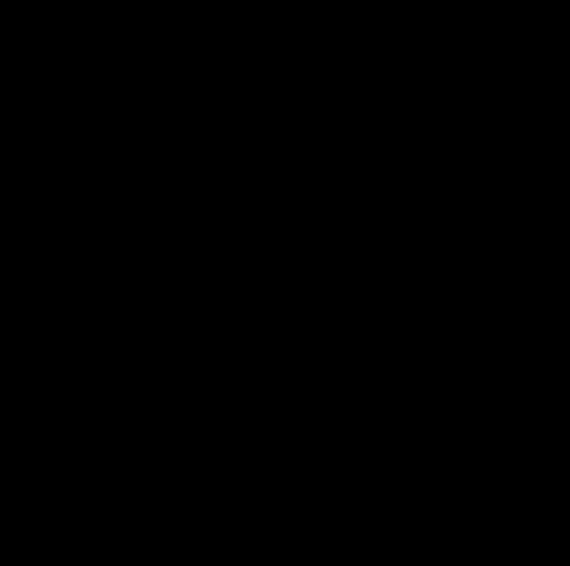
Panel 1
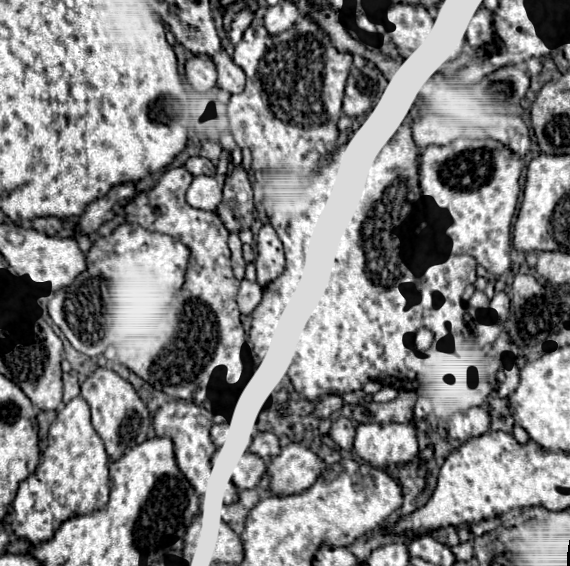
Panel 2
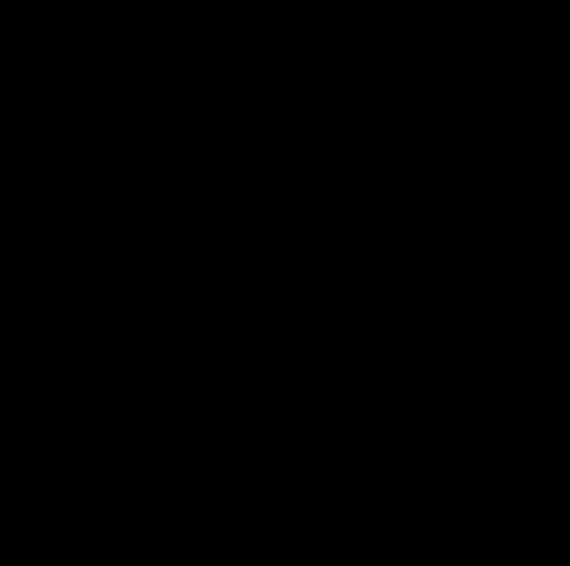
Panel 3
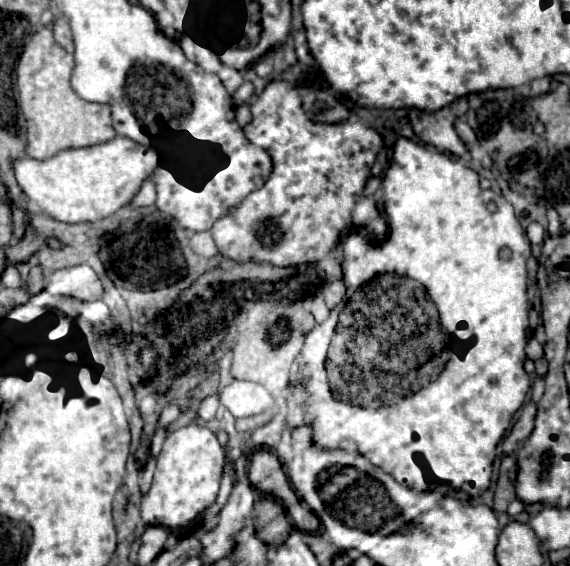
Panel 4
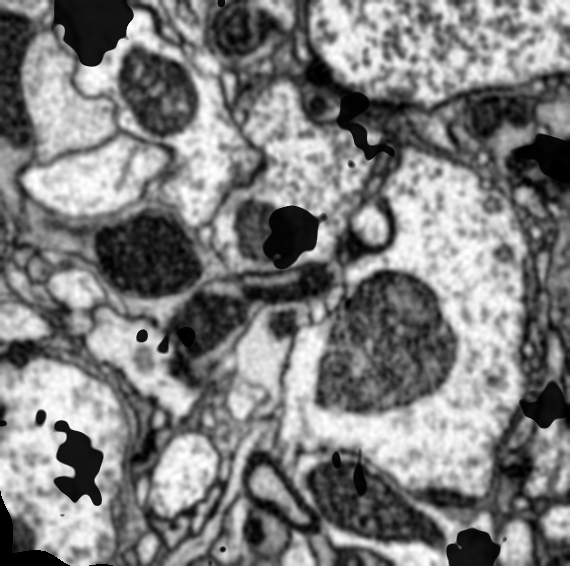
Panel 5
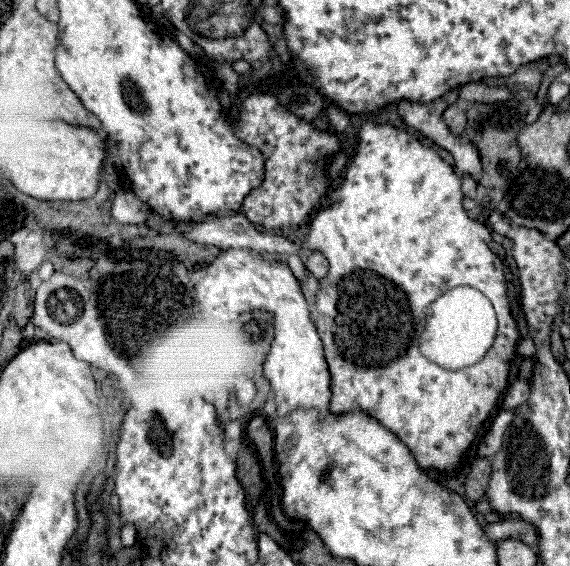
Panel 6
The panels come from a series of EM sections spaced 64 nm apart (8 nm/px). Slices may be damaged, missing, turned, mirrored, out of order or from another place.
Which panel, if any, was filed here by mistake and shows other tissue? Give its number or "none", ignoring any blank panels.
2

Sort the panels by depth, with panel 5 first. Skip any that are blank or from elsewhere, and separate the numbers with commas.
5, 4, 6

